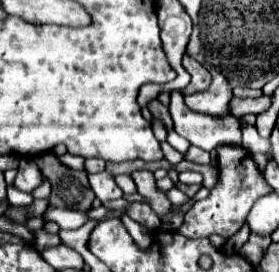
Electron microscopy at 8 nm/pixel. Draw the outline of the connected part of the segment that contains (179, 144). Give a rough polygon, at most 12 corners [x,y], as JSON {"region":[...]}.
{"region":[[174,130],[168,131],[168,143],[182,155],[190,143]]}

